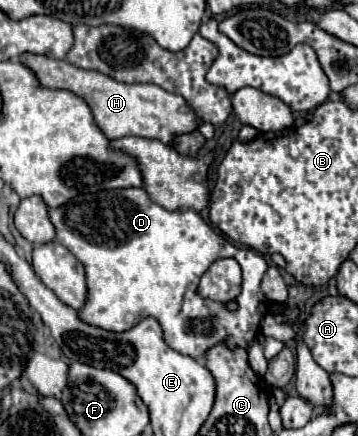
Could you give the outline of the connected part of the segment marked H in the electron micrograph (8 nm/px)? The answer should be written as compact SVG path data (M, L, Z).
M24 53L22 61L26 67L30 67L34 71L34 75L38 77L42 87L68 89L68 91L76 93L78 97L82 97L88 103L88 107L92 109L92 115L94 115L98 127L102 129L102 133L108 139L136 135L136 137L158 139L158 141L170 145L176 135L196 129L198 117L190 109L190 105L184 101L184 97L176 95L176 93L168 93L158 85L118 83L104 73L86 71L86 69L70 65L68 61L50 59L46 55Z

